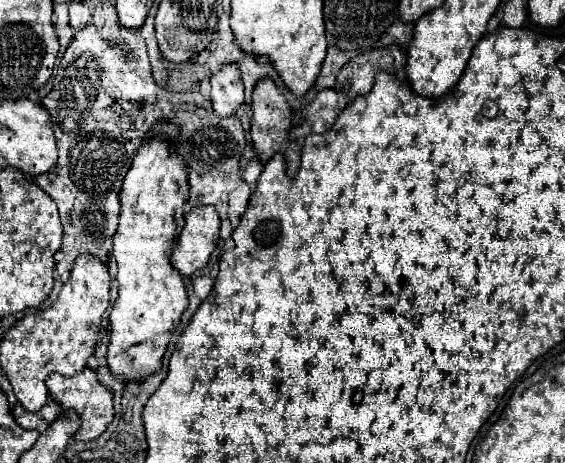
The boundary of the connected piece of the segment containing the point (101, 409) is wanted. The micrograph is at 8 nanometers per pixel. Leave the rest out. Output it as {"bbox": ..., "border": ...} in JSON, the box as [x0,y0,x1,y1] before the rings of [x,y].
{"bbox":[46,368,114,440],"border":[[[84,368],[82,372],[78,372],[76,376],[60,376],[58,372],[54,372],[52,376],[48,376],[46,380],[46,386],[48,386],[48,392],[52,394],[54,400],[60,402],[62,410],[68,412],[68,410],[74,410],[82,424],[80,424],[80,430],[76,432],[76,440],[94,440],[98,438],[106,426],[112,422],[114,418],[114,404],[112,404],[112,390],[108,386],[104,386],[100,380],[98,380],[98,374],[92,370],[92,368]]]}

